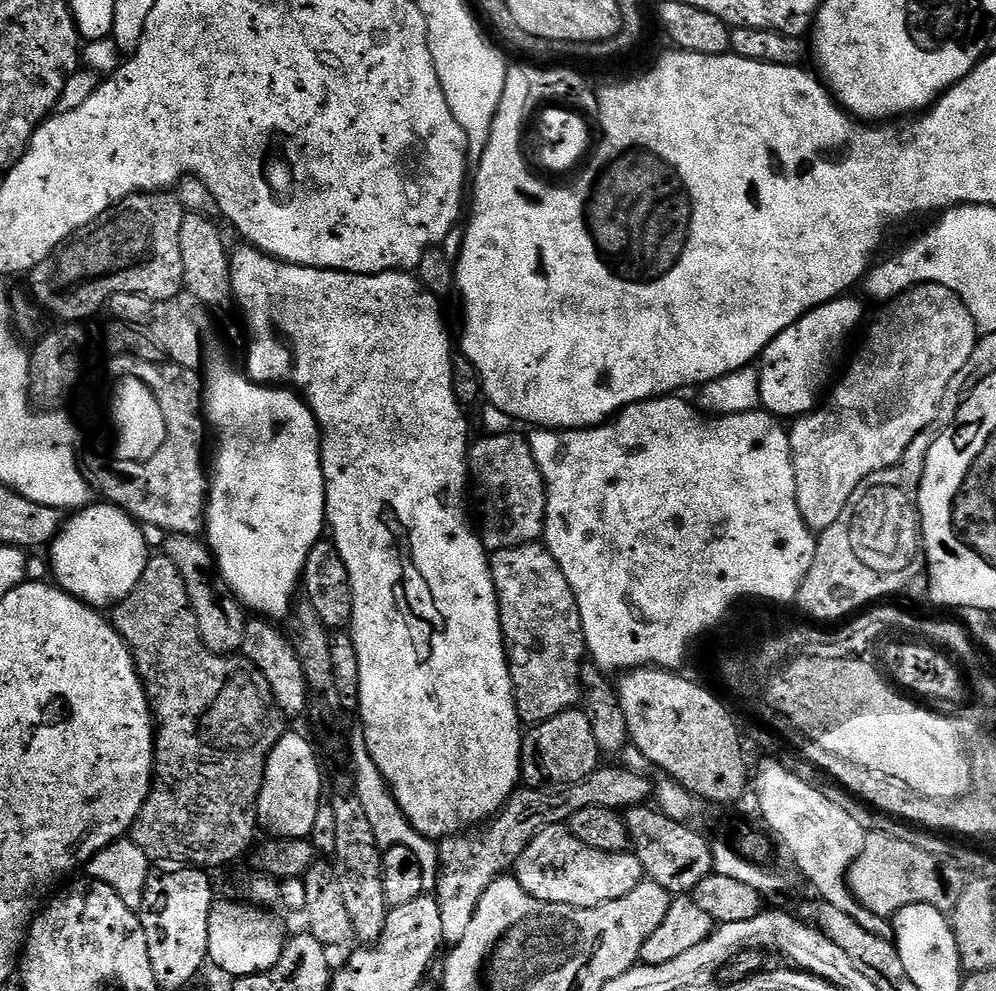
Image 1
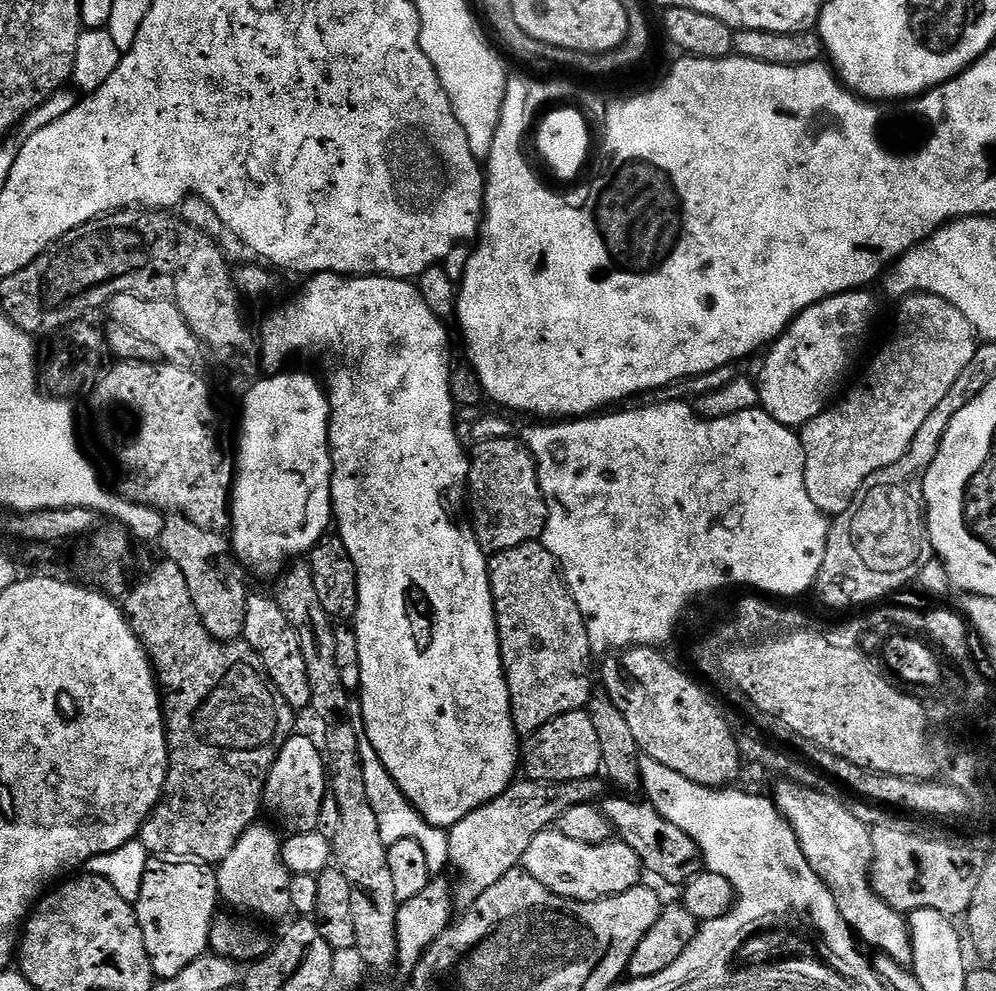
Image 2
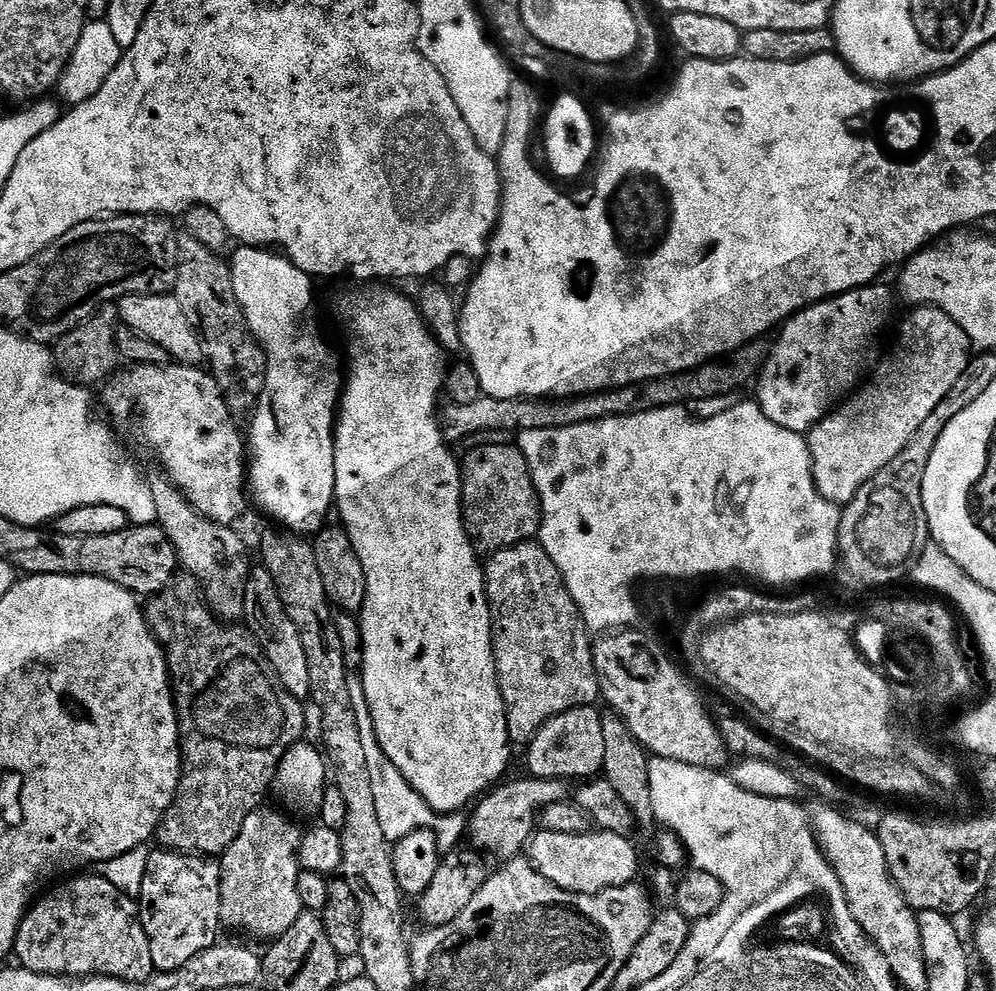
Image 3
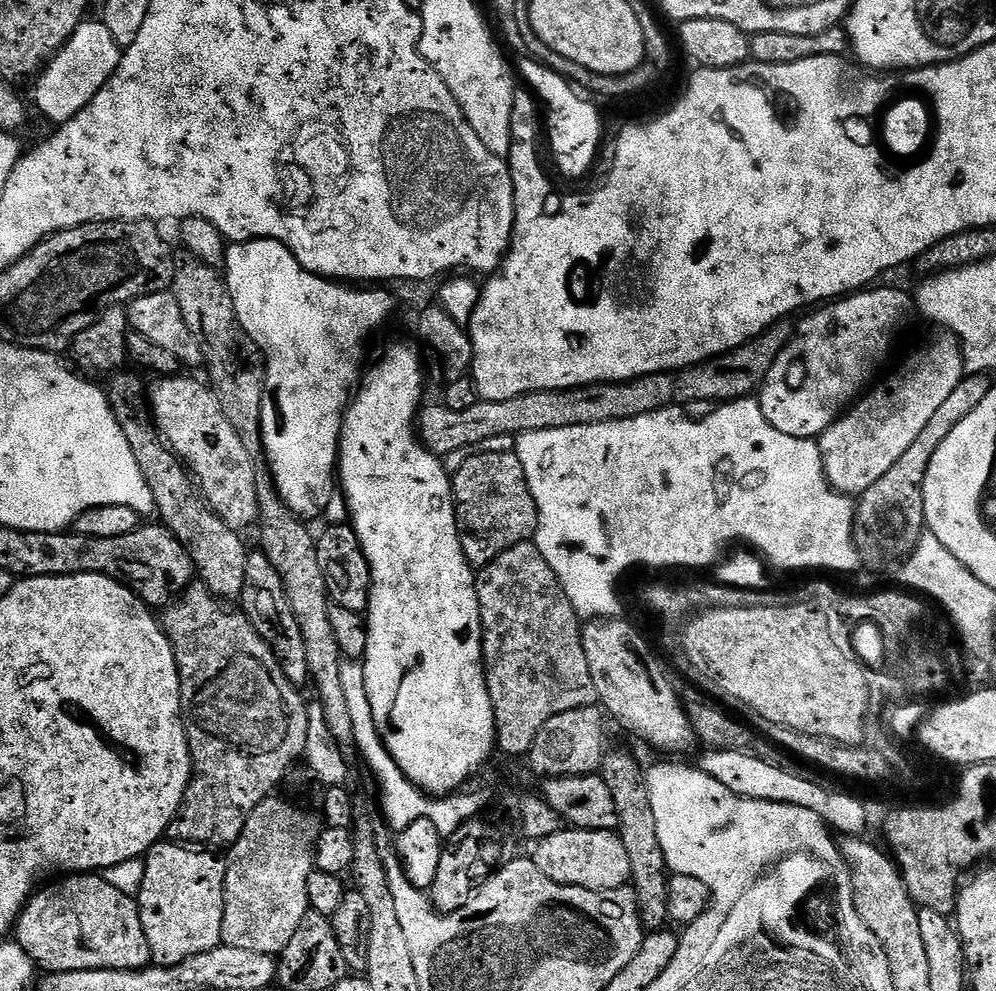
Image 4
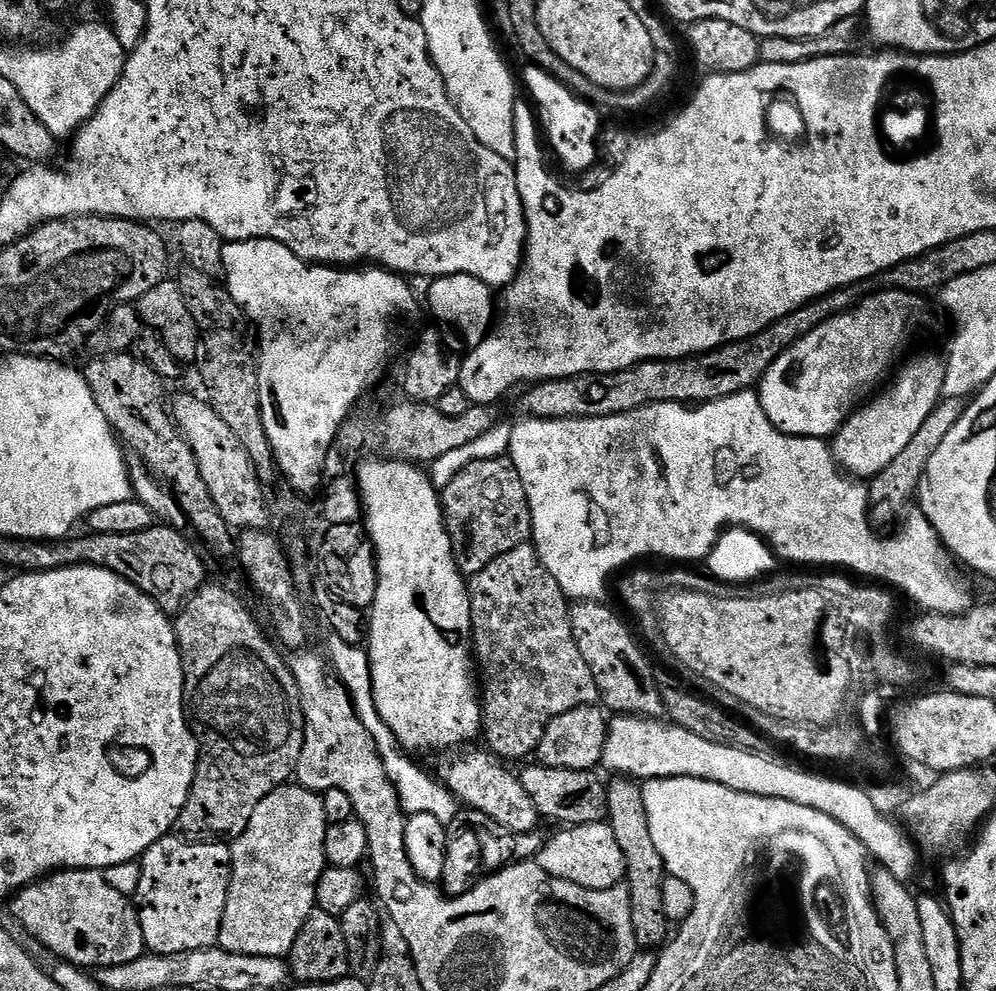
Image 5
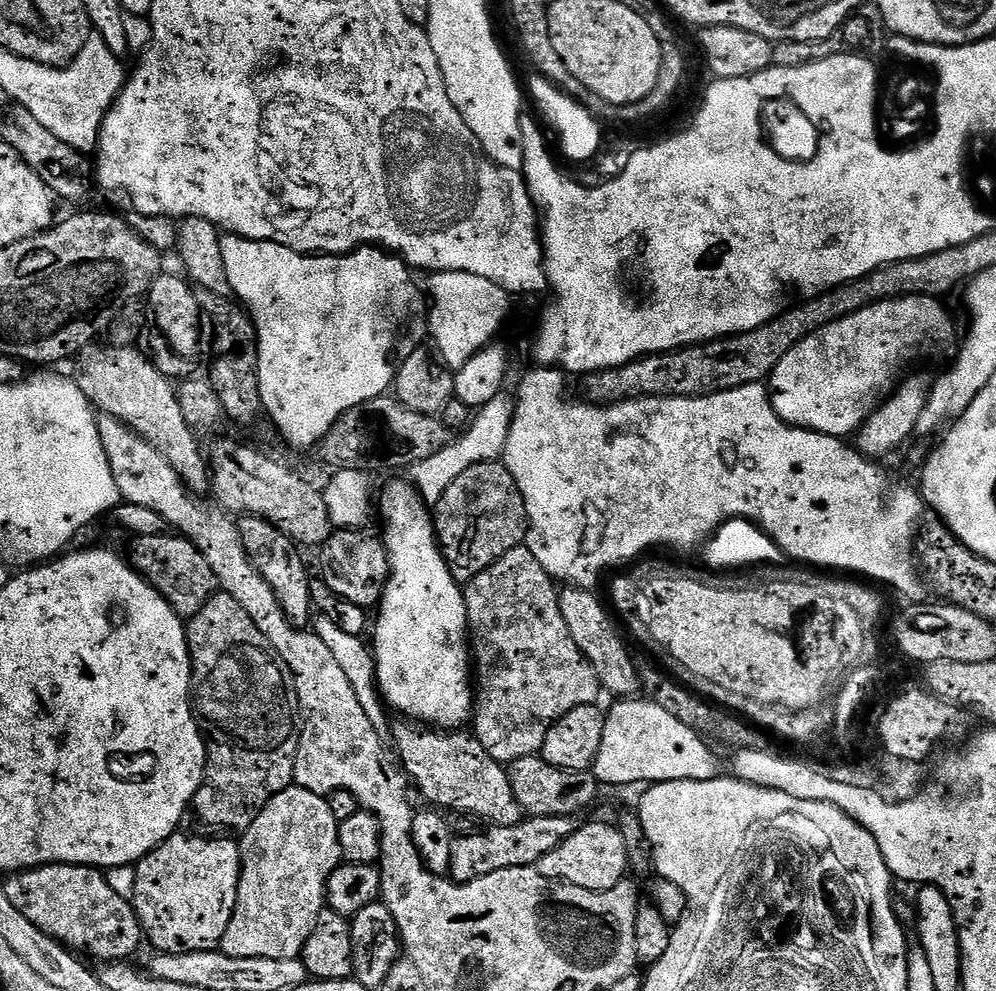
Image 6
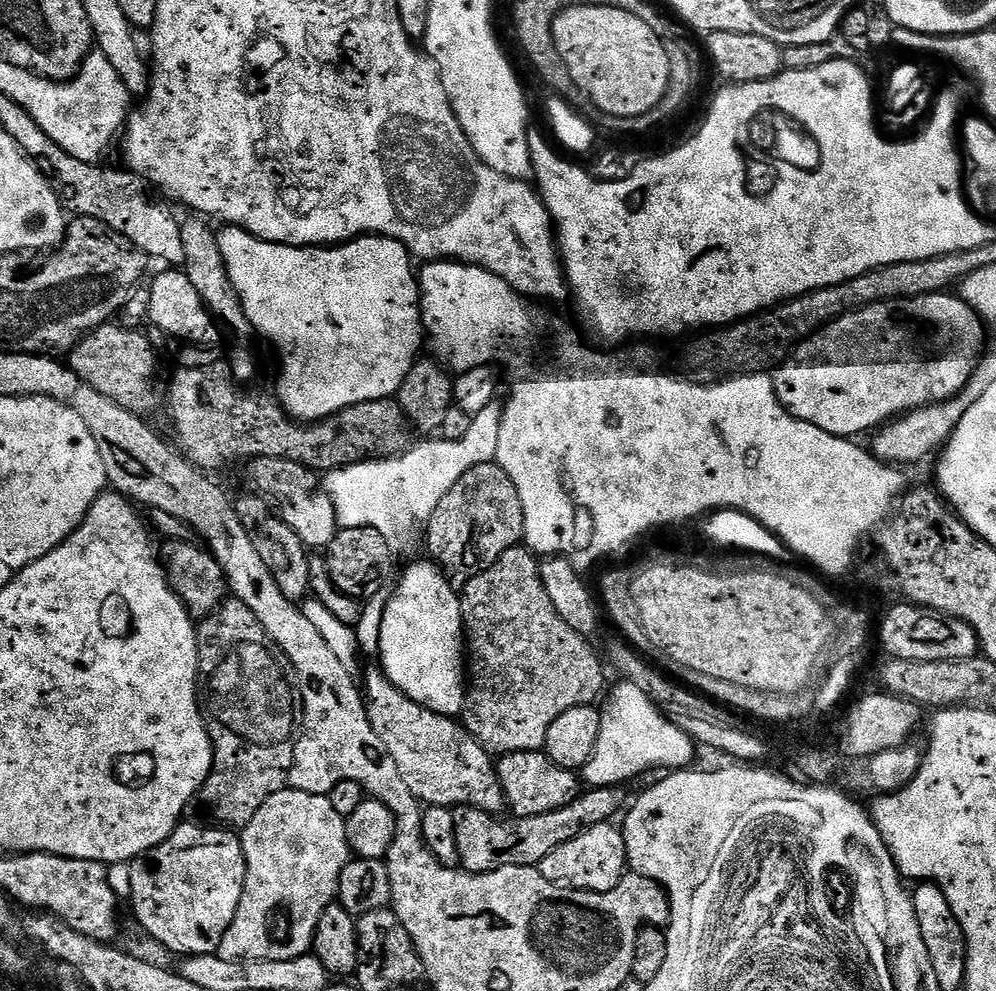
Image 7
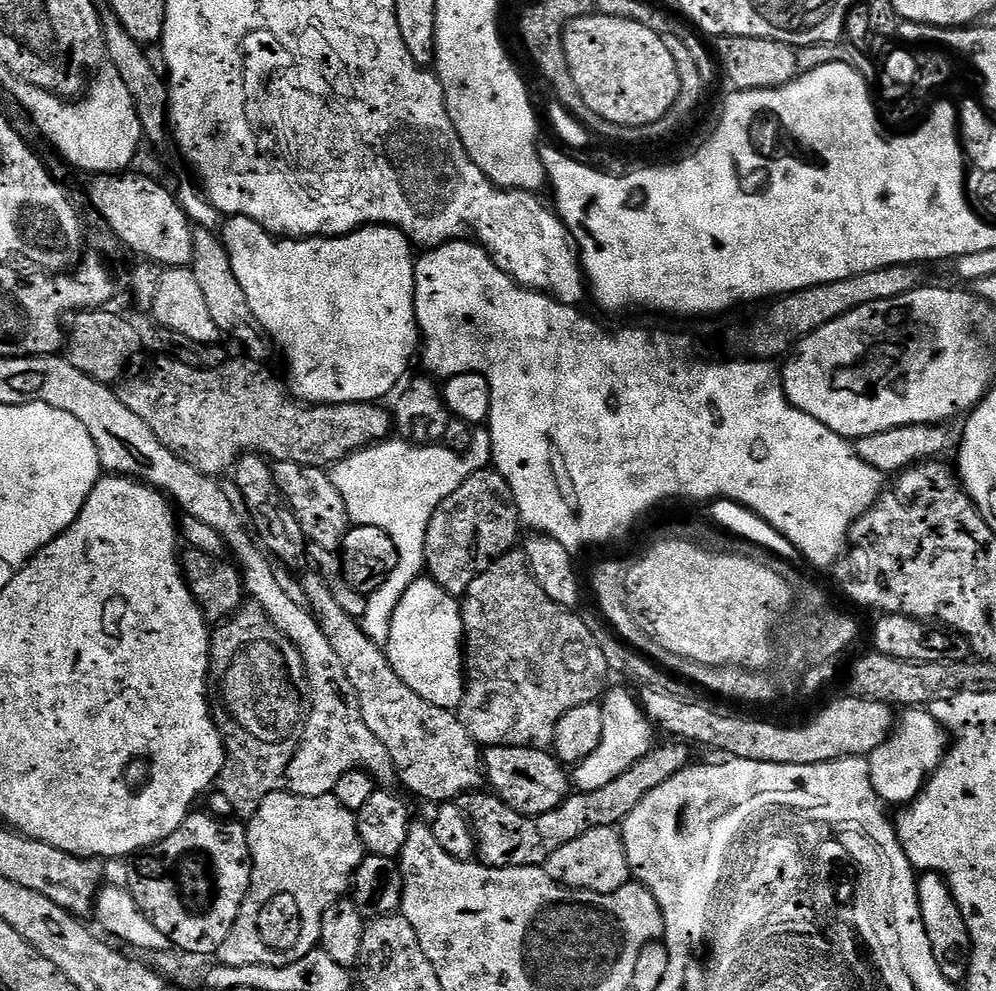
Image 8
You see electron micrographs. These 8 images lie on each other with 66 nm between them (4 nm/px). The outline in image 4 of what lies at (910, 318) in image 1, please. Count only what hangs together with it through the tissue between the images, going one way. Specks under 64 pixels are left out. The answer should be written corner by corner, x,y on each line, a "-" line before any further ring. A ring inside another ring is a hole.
947,330
939,334
941,336
926,341
917,352
910,353
897,366
896,372
890,373
867,394
861,395
819,436
824,473
836,492
858,498
866,490
870,490
870,486
874,486
874,482
878,482
878,478
882,478
882,474
886,474
886,470
890,470
890,466
894,466
894,462
898,462
898,458
902,458
906,450
910,450
918,434
922,434
926,422
930,422
932,415
942,407
942,402
946,402
946,397
954,390
954,386
958,386
958,382
964,379
966,373
959,340

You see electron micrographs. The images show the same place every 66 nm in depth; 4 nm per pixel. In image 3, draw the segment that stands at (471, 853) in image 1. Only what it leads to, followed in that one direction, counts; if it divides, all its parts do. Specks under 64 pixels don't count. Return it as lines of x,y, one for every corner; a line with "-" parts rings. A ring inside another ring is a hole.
509,779
493,787
491,791
475,801
468,816
466,836
469,841
472,839
471,847
477,853
489,852
490,855
497,856
500,862
517,859
527,849
537,831
541,808
546,807
547,804
558,804
569,799
569,781
523,779
512,781

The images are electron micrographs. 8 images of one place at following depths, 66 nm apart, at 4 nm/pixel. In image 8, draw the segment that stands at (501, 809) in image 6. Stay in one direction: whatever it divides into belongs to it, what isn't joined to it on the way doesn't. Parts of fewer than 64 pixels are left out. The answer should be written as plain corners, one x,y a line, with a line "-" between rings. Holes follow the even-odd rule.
311,571
304,576
302,595
307,598
311,611
319,620
322,634
326,634
330,646
334,646
334,654
342,658
346,678
350,678
350,686
354,686
354,694
358,694
362,718
366,726
374,730
374,738
386,746
396,768
396,780
404,783
414,795
421,796
424,800
436,800
435,802
456,802
465,792
477,791
486,780
482,748
466,730
466,726
462,726
459,715
455,711
426,702
426,698
418,698
418,694
414,694
414,690
410,690
410,686
406,686
406,682
394,674
394,666
390,666
387,651
364,633
357,617
342,610
342,605
334,598
330,586
326,586
319,571

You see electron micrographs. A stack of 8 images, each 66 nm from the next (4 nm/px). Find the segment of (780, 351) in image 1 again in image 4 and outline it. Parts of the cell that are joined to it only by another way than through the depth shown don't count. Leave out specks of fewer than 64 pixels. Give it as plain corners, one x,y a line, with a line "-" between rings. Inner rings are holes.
880,286
857,290
827,306
817,307
813,316
798,324
792,341
778,354
758,389
760,409
774,430
782,430
790,438
816,440
873,383
872,375
883,366
896,331
914,312
914,300
909,293
907,296
900,288
876,287

